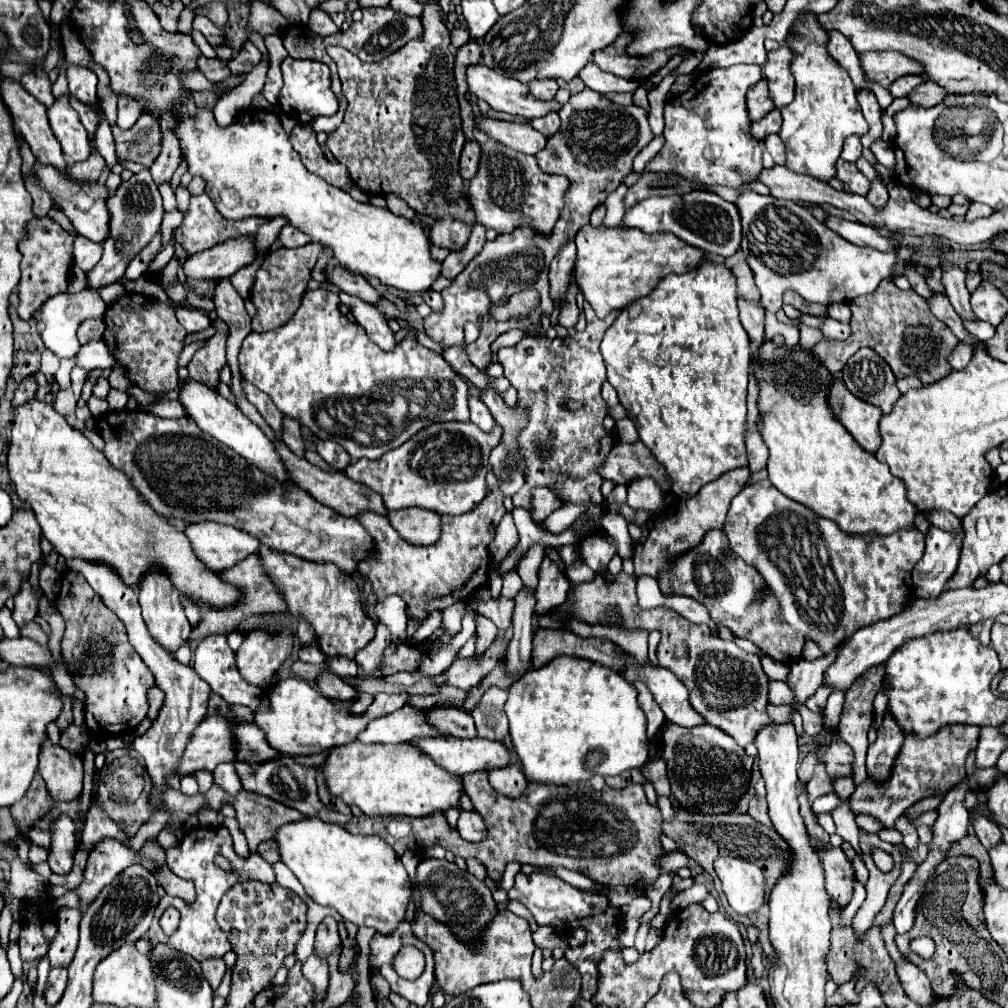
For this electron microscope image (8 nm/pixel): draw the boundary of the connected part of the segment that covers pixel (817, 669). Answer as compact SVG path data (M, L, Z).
M833 650L831 654L825 654L823 658L817 658L813 662L807 662L801 658L795 664L791 664L787 684L793 690L797 704L805 704L805 700L821 686L823 672L835 660L835 656L837 656L837 650Z

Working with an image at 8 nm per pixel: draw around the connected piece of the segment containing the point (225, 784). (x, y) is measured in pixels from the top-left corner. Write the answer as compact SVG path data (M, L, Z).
M219 764L219 766L213 770L213 776L215 776L215 784L217 784L219 788L227 790L227 794L231 794L231 796L237 796L237 792L243 788L233 764Z

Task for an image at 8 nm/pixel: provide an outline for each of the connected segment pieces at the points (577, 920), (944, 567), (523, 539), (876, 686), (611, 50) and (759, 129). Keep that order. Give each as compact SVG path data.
M519 872L515 876L513 890L509 890L509 900L519 900L521 904L525 904L539 926L553 926L561 932L569 932L569 930L575 930L579 926L587 928L589 934L587 934L585 943L576 948L566 949L564 957L581 974L581 980L583 980L581 996L591 1000L591 996L595 994L597 976L599 976L597 962L601 960L601 956L607 948L619 948L619 928L623 922L619 908L615 908L605 894L577 890L571 884L563 882L561 878L549 876L545 872L531 872L531 874Z
M935 526L927 532L925 554L913 570L913 586L917 598L933 598L941 596L947 590L947 582L955 574L959 552L961 552L963 532L949 534Z
M515 508L513 518L515 518L515 524L519 530L519 544L515 546L511 556L501 560L501 572L511 570L515 566L515 562L523 556L523 552L527 552L533 544L555 546L555 548L575 544L575 534L571 530L563 530L561 534L551 534L551 532L543 532L541 528L537 528L535 522L531 520L531 514L525 508Z
M875 666L871 670L867 670L863 676L859 676L859 680L855 680L855 684L847 690L845 694L845 706L841 712L841 722L839 722L839 736L841 740L845 740L851 748L853 748L853 764L851 764L851 776L855 786L859 786L863 780L867 780L867 772L865 772L865 756L867 756L867 732L873 724L873 700L877 696L877 692L881 690L881 680L883 680L883 666Z
M627 32L619 34L613 44L609 44L607 48L593 54L593 62L603 72L611 72L611 74L627 78L627 80L643 80L643 78L649 78L657 68L665 66L667 60L675 52L679 52L679 48L671 48L671 50L663 50L663 52L653 52L651 56L645 56L645 58L629 58L625 52L627 42L629 42Z
M773 110L767 116L763 116L761 120L751 124L751 134L757 140L765 140L765 136L779 132L779 128L781 128L781 114L779 114L779 110Z

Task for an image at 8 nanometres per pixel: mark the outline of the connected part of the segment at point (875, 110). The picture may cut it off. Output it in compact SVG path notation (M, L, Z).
M865 88L865 90L859 90L857 92L857 100L859 100L859 106L861 106L861 112L869 124L869 130L867 134L861 136L861 144L864 148L869 148L873 142L881 140L881 132L883 132L883 122L881 122L881 108L877 104L877 98L875 94Z

